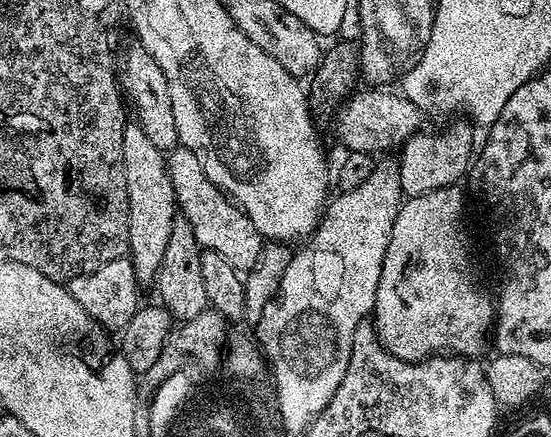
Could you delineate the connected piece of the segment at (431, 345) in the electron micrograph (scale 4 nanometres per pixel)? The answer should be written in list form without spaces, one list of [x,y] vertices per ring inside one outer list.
[[[446,185],[425,195],[406,198],[393,223],[375,296],[373,324],[380,343],[402,361],[418,363],[432,355],[451,354],[475,359],[480,356],[483,344],[486,341],[488,344],[493,329],[493,301],[475,286],[471,274],[471,249],[467,246],[467,225],[463,222],[465,193],[460,189]]]

